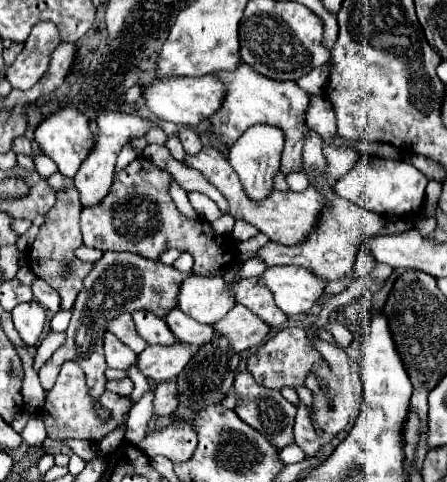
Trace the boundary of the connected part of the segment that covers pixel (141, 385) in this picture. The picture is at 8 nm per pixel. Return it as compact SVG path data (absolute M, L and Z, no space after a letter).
M134 365L132 369L128 369L128 377L134 381L134 391L132 391L130 399L132 399L134 403L138 403L138 399L140 399L144 393L150 391L150 383L148 383L148 379L138 371L136 365Z

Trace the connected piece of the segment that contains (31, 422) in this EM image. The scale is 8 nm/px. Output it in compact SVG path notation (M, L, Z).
M32 415L28 419L28 425L22 431L22 439L28 445L42 445L42 441L46 439L46 429L44 429L44 421L38 415Z

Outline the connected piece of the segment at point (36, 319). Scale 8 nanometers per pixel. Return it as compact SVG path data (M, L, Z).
M36 301L22 303L12 309L12 317L14 317L14 327L22 337L22 341L26 345L36 345L46 323L44 309Z

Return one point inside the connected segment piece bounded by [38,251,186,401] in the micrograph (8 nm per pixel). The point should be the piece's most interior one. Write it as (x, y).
(119, 282)

